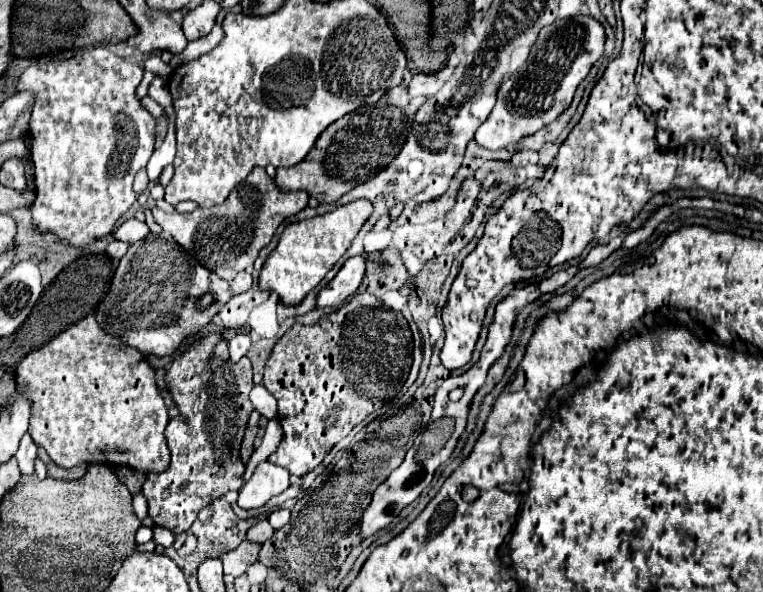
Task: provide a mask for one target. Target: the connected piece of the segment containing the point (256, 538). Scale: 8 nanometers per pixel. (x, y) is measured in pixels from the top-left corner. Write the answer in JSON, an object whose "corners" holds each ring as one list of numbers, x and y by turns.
{"corners":[[264,519,264,521,256,523,254,527,250,527,246,537,248,537,248,541,254,541,254,543,264,543,264,541,268,541,272,535,274,535,274,529,272,529,272,525]]}

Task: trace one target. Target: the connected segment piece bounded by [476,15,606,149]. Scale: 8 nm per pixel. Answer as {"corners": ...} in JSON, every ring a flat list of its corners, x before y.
{"corners":[[590,15,558,19,544,27,526,63,500,87,496,107,478,127,476,141,486,149,502,149,518,143,522,137,534,135,552,123,562,111,570,107,576,87,586,79,592,65,602,57,604,41,604,25]]}

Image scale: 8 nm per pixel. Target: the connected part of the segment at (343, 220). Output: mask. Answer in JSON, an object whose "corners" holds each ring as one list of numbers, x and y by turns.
{"corners":[[366,199,352,201,348,205,342,205,326,215,318,215,312,219,296,221,284,227,282,237,278,241,278,247,270,253,266,259,258,287,262,291,276,293,280,303,284,305,300,305,302,299,324,279,324,275,336,265,336,261,346,253,352,239,358,235,360,227,366,223,366,219,372,215,374,207]]}

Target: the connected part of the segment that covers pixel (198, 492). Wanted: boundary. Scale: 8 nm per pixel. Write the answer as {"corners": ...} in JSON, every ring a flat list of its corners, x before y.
{"corners":[[208,333,204,339,196,341,188,351,182,353,182,357,178,357,172,363,172,367,168,369,168,375,166,375,166,381,170,383,170,393,172,393,172,397,178,405,178,411,180,411,166,425,166,439,168,439,168,447,172,453,172,461,164,473,148,475,142,491,148,499,148,515,160,527,170,529,174,535,186,533,192,527,192,523,198,517,202,507,206,507,214,499,226,495,228,491,240,491,244,485,244,477,242,477,244,465,242,465,242,461,238,463,238,455,240,455,240,445,242,445,242,437,246,431,246,423,254,409,250,403,250,397,248,397,254,387,252,363,248,357,242,357,238,363,214,359,212,351,214,351,216,343,220,343,220,339,222,339,220,333]]}

